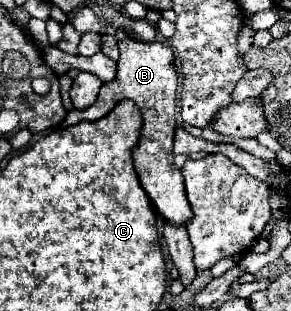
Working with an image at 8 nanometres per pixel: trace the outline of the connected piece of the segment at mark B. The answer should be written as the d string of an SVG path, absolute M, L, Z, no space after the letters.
M128 38L118 46L120 46L120 60L118 60L116 80L100 88L100 94L90 108L68 114L62 126L72 126L82 120L92 122L104 118L118 102L132 100L142 112L142 130L140 140L132 153L133 164L138 172L140 184L150 198L150 204L156 208L156 212L190 212L190 204L184 192L184 178L180 170L174 166L174 152L172 152L172 140L176 130L176 88L178 88L178 74L174 66L172 48L160 42L140 42L134 38Z

